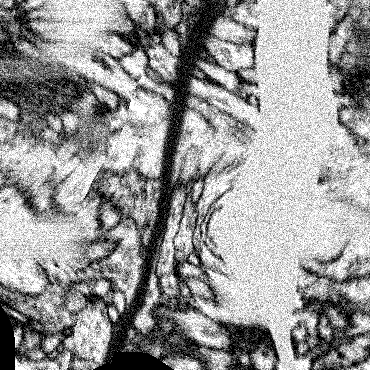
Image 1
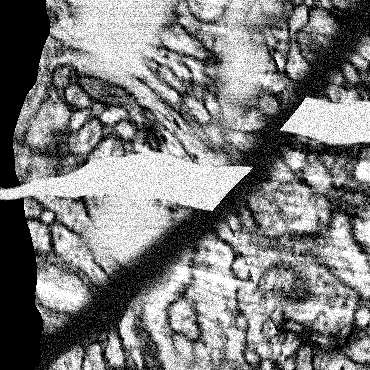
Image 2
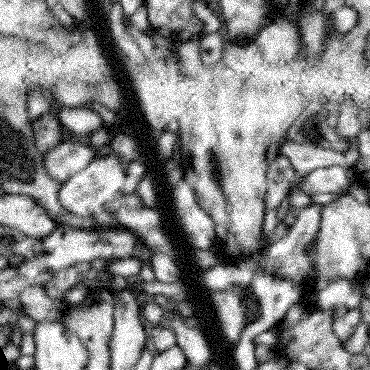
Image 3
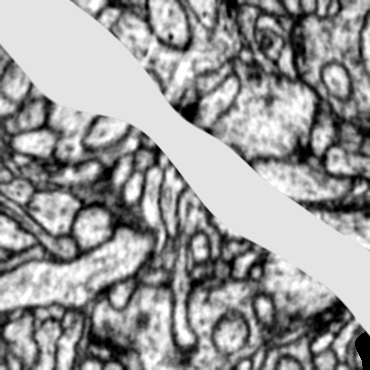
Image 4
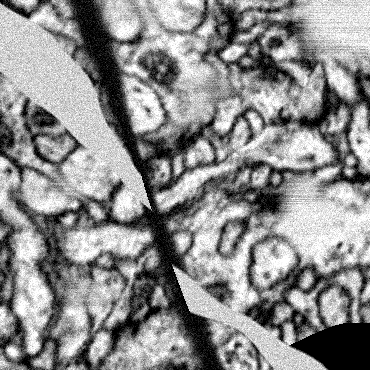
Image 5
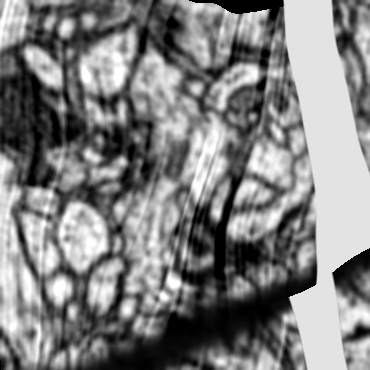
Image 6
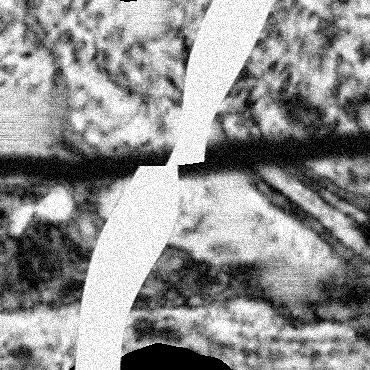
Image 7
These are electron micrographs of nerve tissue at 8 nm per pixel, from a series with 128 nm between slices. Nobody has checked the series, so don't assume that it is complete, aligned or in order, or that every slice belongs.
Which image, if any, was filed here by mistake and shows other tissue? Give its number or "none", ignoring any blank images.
7

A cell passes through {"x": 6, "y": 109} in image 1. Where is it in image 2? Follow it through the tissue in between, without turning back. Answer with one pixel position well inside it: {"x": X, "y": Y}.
{"x": 75, "y": 95}

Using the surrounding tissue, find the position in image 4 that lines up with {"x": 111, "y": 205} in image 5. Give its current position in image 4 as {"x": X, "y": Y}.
{"x": 70, "y": 243}

